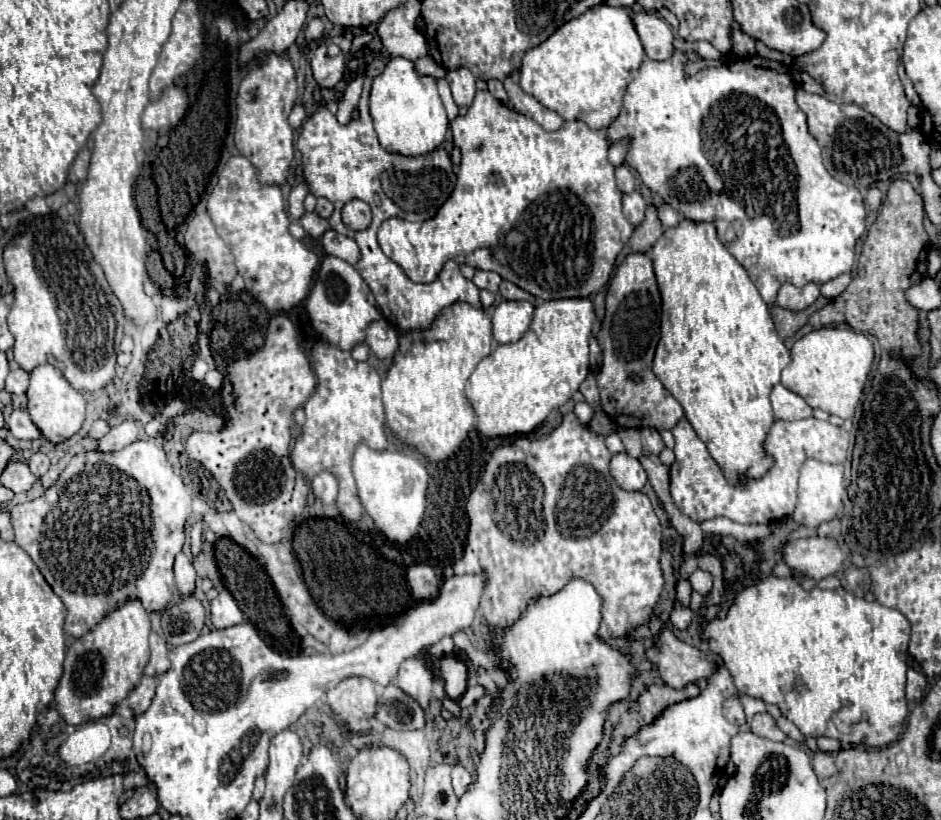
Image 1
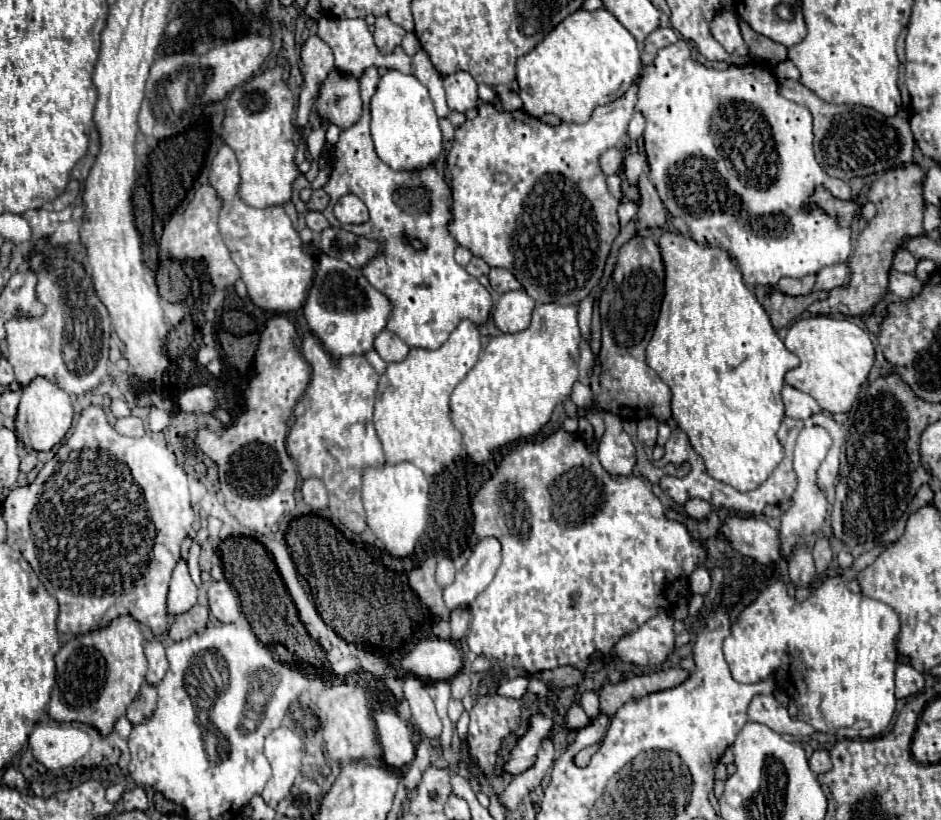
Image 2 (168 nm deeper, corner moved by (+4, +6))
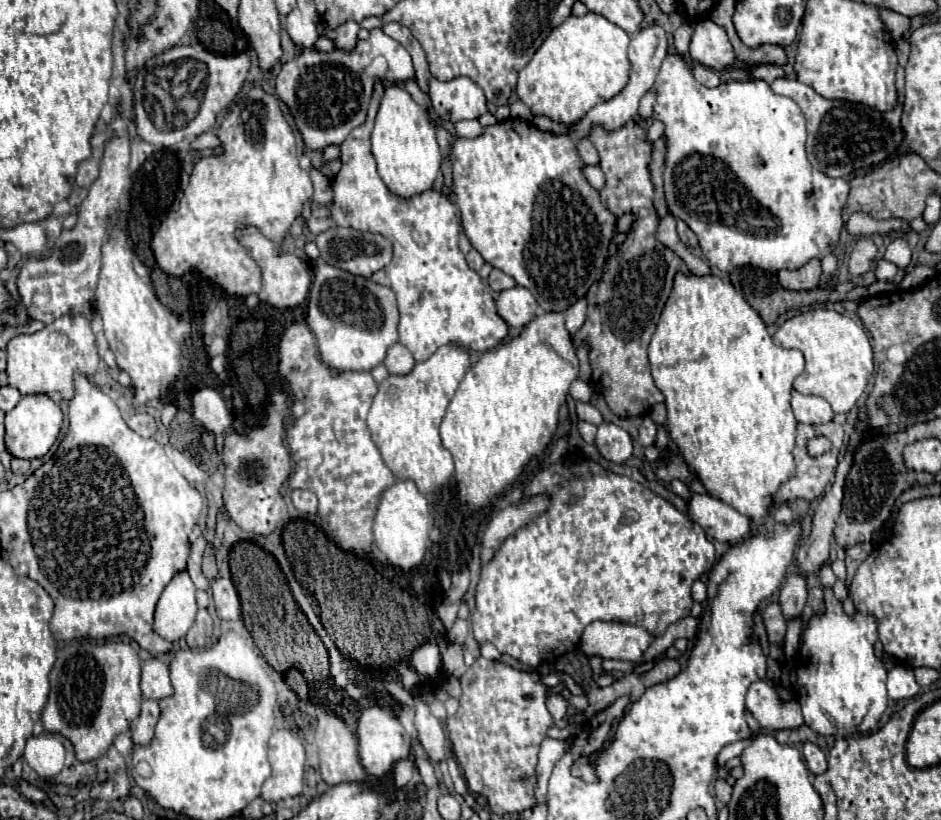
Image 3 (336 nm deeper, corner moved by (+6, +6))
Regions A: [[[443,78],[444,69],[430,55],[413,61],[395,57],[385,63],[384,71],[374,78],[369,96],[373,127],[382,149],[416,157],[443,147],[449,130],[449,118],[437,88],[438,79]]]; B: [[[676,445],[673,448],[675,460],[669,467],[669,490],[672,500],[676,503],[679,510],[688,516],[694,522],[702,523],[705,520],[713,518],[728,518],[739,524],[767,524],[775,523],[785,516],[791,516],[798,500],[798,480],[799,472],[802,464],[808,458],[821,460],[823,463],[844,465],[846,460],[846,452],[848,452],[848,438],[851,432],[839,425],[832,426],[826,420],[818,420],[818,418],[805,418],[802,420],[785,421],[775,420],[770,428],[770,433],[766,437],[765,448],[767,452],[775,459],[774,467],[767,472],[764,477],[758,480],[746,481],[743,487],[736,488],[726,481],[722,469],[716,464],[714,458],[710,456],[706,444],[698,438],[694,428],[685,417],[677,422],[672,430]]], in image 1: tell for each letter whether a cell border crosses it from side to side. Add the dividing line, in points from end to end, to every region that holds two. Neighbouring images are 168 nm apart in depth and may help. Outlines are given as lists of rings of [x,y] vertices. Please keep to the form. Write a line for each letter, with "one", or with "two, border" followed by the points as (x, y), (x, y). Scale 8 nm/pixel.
A: two, border (413, 61), (413, 66), (422, 75), (430, 76), (436, 81)
B: one

